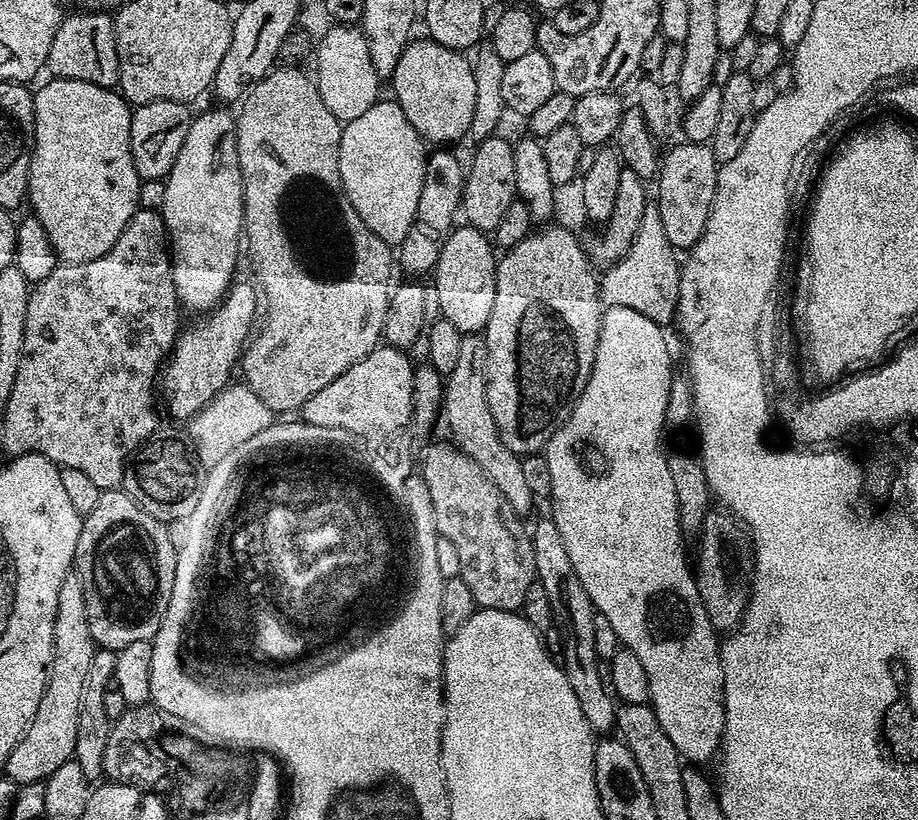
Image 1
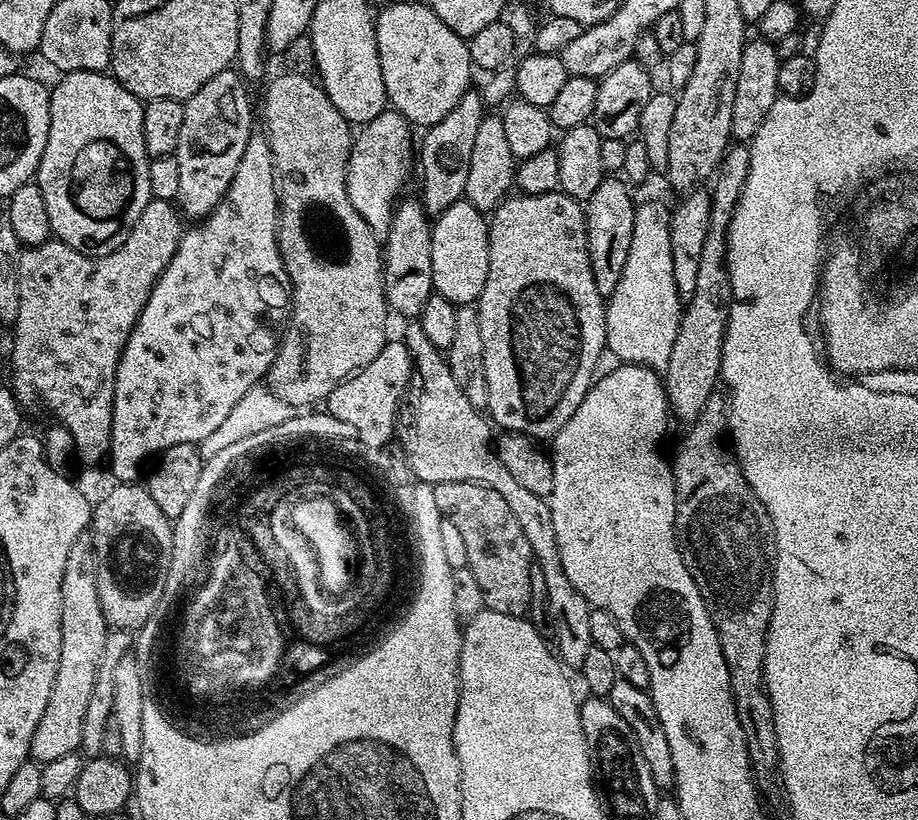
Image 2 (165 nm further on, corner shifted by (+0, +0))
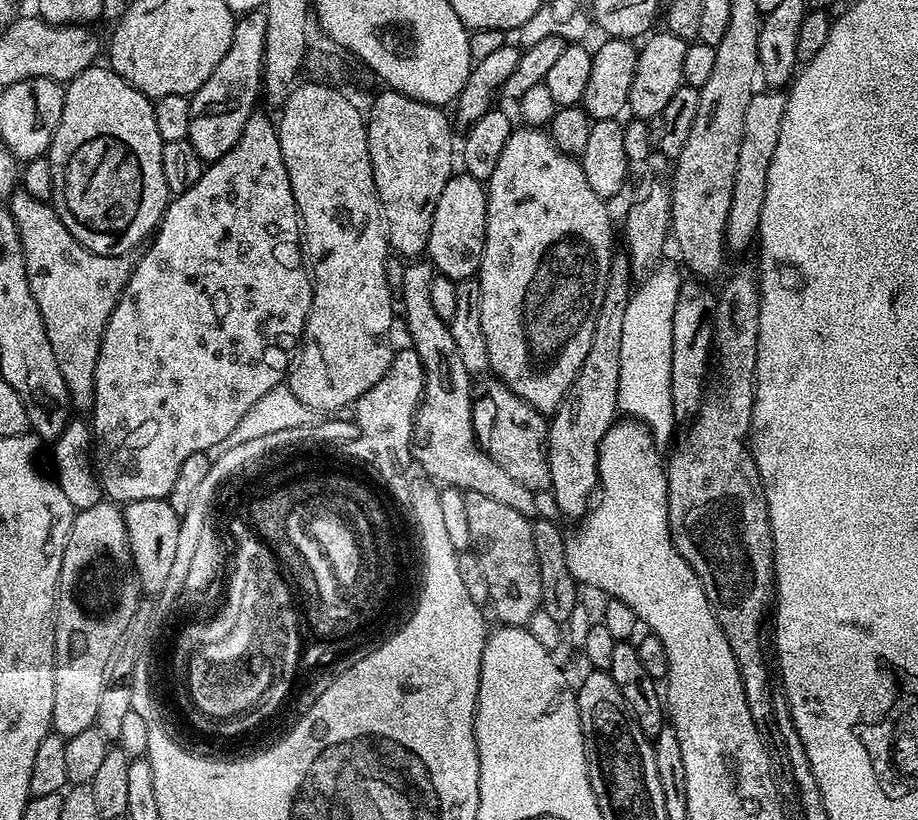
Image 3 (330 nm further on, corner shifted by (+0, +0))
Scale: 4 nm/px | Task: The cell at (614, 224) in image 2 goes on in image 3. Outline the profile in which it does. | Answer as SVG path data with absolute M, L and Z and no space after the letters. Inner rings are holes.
M613 255L606 278L606 290L602 294L602 306L598 310L598 318L594 318L594 338L590 338L590 351L586 354L586 362L582 362L582 370L578 370L570 390L564 396L564 401L550 416L548 425L548 461L550 462L550 482L552 483L550 496L554 501L554 508L556 500L556 508L564 516L583 517L589 511L590 501L598 488L600 479L598 450L600 443L618 419L616 403L618 402L618 370L621 361L622 329L627 304L632 299L633 291L632 263L628 261L627 255Z

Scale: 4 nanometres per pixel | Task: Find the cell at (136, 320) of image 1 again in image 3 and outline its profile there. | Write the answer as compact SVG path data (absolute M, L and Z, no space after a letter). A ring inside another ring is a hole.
M17 190L12 193L7 206L20 231L30 294L34 294L34 302L38 302L42 322L46 326L46 338L50 338L50 346L54 346L71 407L91 409L102 338L110 322L110 314L114 314L130 278L133 261L128 256L99 256L82 246L74 234L66 230L51 203L34 198L34 194Z

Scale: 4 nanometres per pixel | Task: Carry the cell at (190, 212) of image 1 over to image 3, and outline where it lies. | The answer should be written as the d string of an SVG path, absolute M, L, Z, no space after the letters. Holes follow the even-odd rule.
M263 10L243 13L234 26L234 38L226 58L218 62L214 74L202 82L190 99L190 130L188 139L205 162L222 158L226 150L238 142L250 114L257 111L264 74L264 47L266 46L266 14Z

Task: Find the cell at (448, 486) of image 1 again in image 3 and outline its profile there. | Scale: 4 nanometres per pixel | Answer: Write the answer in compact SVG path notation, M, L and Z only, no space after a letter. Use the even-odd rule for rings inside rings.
M481 492L464 493L466 502L466 518L470 521L471 551L475 552L478 562L482 562L482 575L486 577L488 604L494 615L504 626L524 626L532 619L532 615L541 611L542 577L538 574L538 554L534 554L534 534L532 520L518 514L518 510L506 506L502 502L490 498Z

